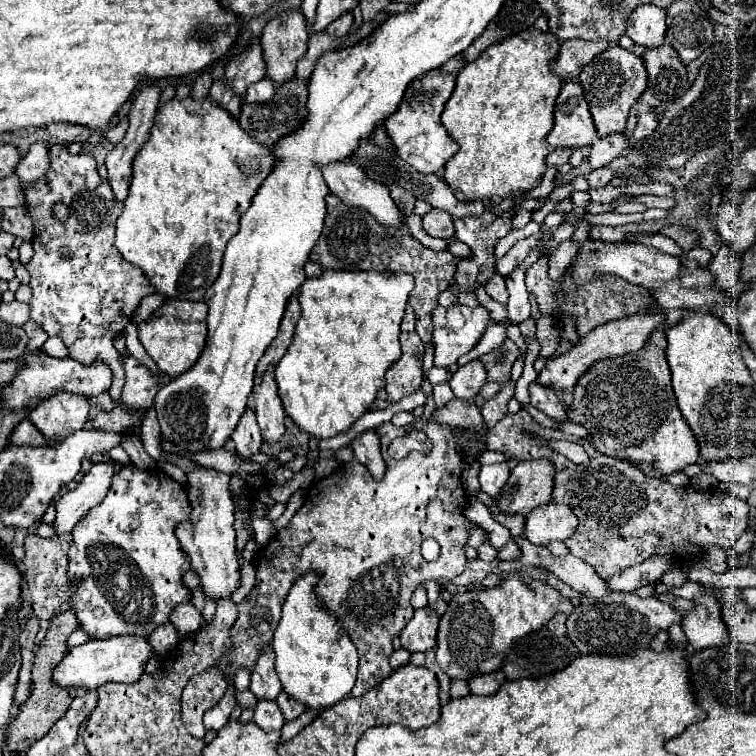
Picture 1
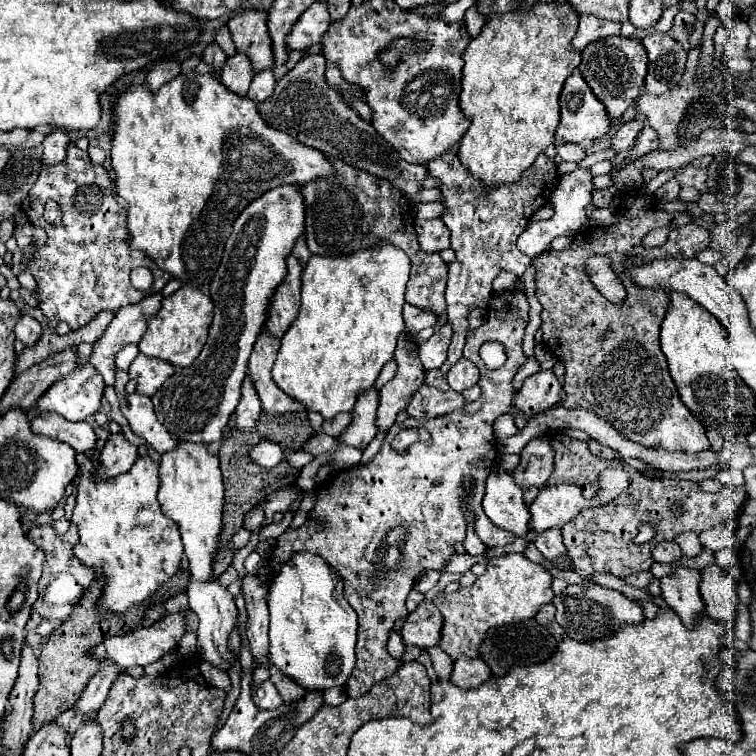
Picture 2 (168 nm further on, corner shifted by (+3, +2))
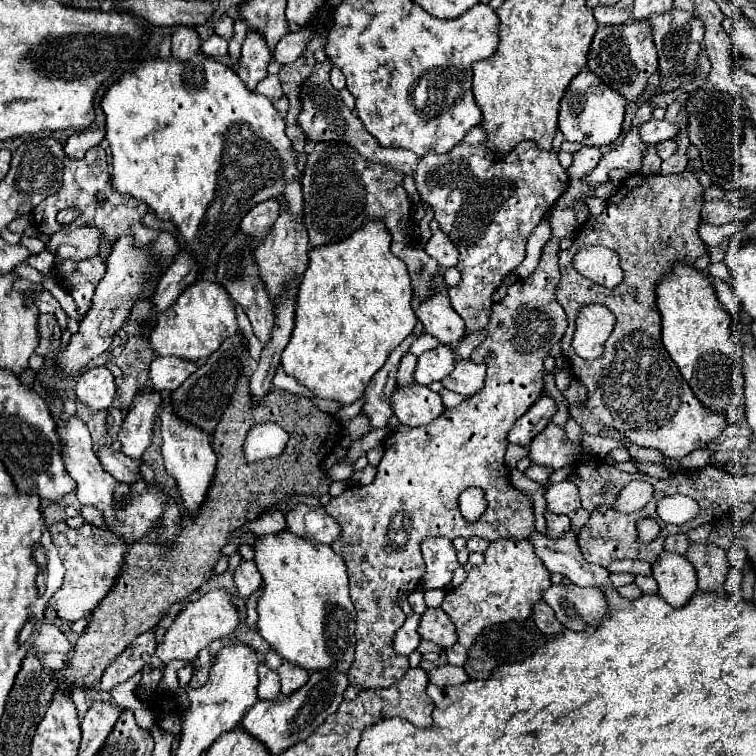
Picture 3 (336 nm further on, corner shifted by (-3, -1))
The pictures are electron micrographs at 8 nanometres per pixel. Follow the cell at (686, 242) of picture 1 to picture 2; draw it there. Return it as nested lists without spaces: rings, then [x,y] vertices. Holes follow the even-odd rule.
[[[638,191],[624,193],[624,201],[618,205],[620,221],[610,227],[588,227],[572,237],[572,245],[562,251],[546,251],[532,259],[536,265],[536,297],[542,303],[542,335],[544,345],[550,347],[550,351],[564,363],[566,377],[564,377],[564,393],[566,399],[562,401],[564,407],[582,407],[594,411],[598,417],[606,419],[608,423],[614,423],[618,431],[644,447],[664,447],[668,451],[684,451],[684,453],[700,453],[708,451],[710,443],[706,437],[704,425],[688,411],[688,407],[680,401],[680,395],[676,391],[676,385],[670,377],[668,363],[664,353],[660,351],[660,323],[668,309],[668,295],[662,289],[646,289],[634,283],[630,275],[626,275],[626,257],[632,255],[638,265],[652,263],[654,259],[692,259],[698,251],[708,249],[710,245],[710,233],[708,229],[700,227],[698,223],[688,223],[684,229],[670,229],[668,241],[662,247],[656,249],[644,249],[640,245],[642,237],[660,225],[670,225],[672,215],[666,211],[658,211],[654,207],[656,203],[650,203],[650,199]],[[590,255],[604,255],[612,259],[612,265],[616,265],[616,273],[620,275],[624,287],[626,287],[626,299],[622,305],[610,305],[608,299],[604,299],[598,289],[590,283],[584,261]]]

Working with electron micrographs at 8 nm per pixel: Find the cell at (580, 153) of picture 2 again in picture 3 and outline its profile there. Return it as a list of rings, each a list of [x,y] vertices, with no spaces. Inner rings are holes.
[[[580,148],[578,152],[572,154],[574,162],[568,168],[568,176],[570,178],[578,178],[580,174],[588,174],[588,170],[592,170],[592,166],[596,166],[596,162],[600,160],[600,150],[598,148]]]

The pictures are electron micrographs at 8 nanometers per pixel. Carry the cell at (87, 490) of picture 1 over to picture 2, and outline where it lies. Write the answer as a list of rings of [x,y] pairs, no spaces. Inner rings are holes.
[[[122,433],[110,435],[108,443],[104,445],[104,449],[100,451],[100,467],[98,467],[98,479],[106,479],[106,477],[114,477],[118,473],[128,471],[134,461],[138,459],[136,453],[136,445],[132,445]]]

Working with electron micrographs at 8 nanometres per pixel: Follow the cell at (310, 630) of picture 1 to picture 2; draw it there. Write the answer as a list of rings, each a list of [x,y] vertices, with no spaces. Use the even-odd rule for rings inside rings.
[[[308,551],[294,553],[270,583],[266,601],[270,611],[270,631],[268,631],[270,663],[276,665],[280,671],[284,671],[284,675],[296,679],[296,683],[302,683],[302,687],[310,691],[344,687],[356,663],[354,647],[356,647],[358,625],[356,625],[354,609],[348,605],[344,597],[344,581],[338,575],[338,571],[334,571],[334,567],[330,567],[328,561],[324,561],[314,553],[308,553]]]

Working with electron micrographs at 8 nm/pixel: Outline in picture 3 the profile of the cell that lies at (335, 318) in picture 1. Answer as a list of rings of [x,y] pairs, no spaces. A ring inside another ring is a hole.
[[[368,222],[364,228],[360,228],[358,232],[352,234],[352,238],[346,238],[338,244],[332,244],[332,246],[320,246],[320,248],[312,248],[310,250],[310,264],[308,264],[308,270],[304,272],[304,278],[300,282],[300,288],[298,288],[298,298],[296,298],[296,320],[294,320],[294,334],[288,342],[288,346],[284,348],[282,352],[282,368],[288,376],[296,378],[298,384],[302,384],[304,388],[308,388],[314,396],[318,398],[328,398],[328,400],[336,400],[340,404],[352,404],[356,402],[358,398],[362,398],[362,392],[364,388],[368,386],[368,382],[372,380],[372,376],[384,366],[384,362],[388,360],[388,354],[390,350],[394,350],[414,328],[416,324],[416,316],[412,312],[412,306],[410,306],[410,300],[412,300],[412,286],[410,286],[410,276],[406,272],[406,266],[400,258],[396,258],[392,252],[390,252],[390,234],[388,234],[388,228],[384,226],[384,222]]]

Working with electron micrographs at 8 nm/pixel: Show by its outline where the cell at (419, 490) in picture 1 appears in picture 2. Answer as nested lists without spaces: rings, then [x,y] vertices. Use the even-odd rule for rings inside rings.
[[[516,287],[504,293],[494,293],[488,301],[484,323],[476,331],[468,333],[464,347],[464,357],[474,361],[480,369],[480,399],[466,403],[458,411],[430,419],[430,439],[424,443],[414,443],[414,447],[408,447],[408,453],[396,453],[390,443],[384,441],[370,465],[334,473],[324,483],[326,487],[318,491],[318,501],[312,509],[312,515],[324,525],[314,525],[314,521],[310,521],[298,529],[286,529],[276,539],[276,549],[272,549],[270,557],[274,573],[298,551],[316,553],[334,569],[342,569],[344,595],[352,609],[358,613],[360,627],[356,665],[350,679],[346,681],[346,693],[350,697],[364,695],[372,689],[372,685],[390,677],[400,667],[400,661],[396,661],[386,651],[388,631],[402,615],[408,615],[404,603],[418,575],[426,569],[442,571],[446,559],[454,553],[454,543],[464,541],[464,507],[474,511],[474,531],[486,547],[504,547],[516,539],[516,535],[510,535],[510,531],[502,531],[490,523],[482,511],[482,497],[486,477],[490,475],[492,465],[498,461],[494,421],[500,415],[510,413],[516,393],[512,379],[516,371],[526,363],[522,353],[526,325],[528,301],[524,291]],[[490,339],[502,343],[508,357],[506,363],[494,371],[486,369],[478,355],[480,345]],[[468,475],[474,477],[476,489],[472,491],[468,503],[462,503],[460,483]]]

